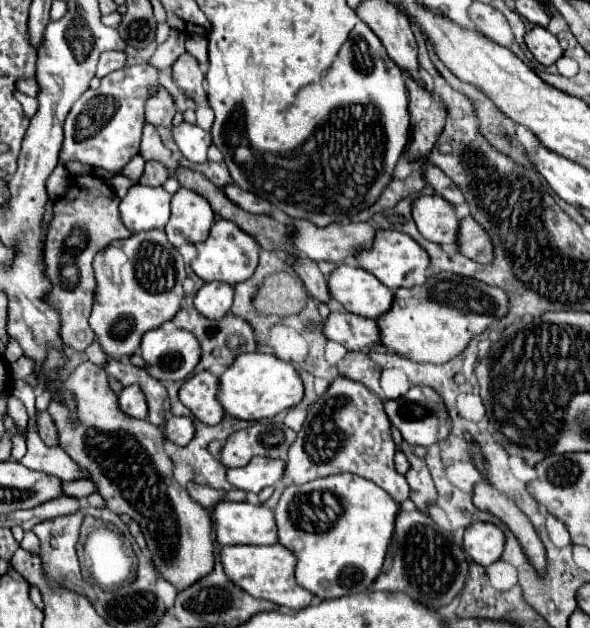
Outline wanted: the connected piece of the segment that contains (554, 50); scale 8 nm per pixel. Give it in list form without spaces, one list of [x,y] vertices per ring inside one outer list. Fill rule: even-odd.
[[[535,25],[531,31],[527,31],[525,43],[541,65],[553,65],[563,55],[563,49],[561,49],[557,37],[551,35],[545,27]]]

